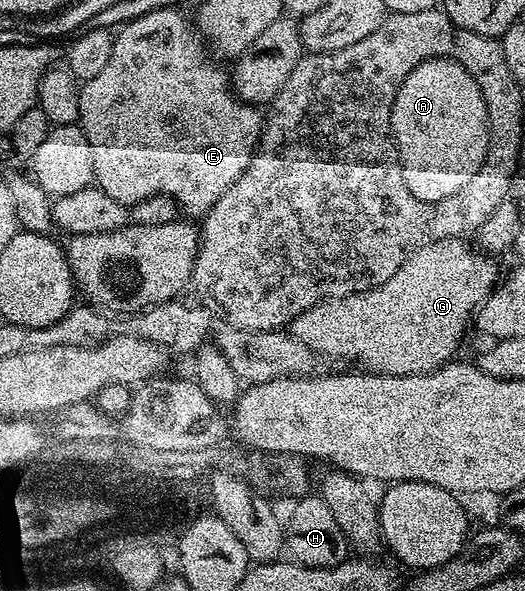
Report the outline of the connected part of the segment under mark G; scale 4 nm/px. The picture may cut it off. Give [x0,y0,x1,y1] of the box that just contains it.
[290,239,498,376]

